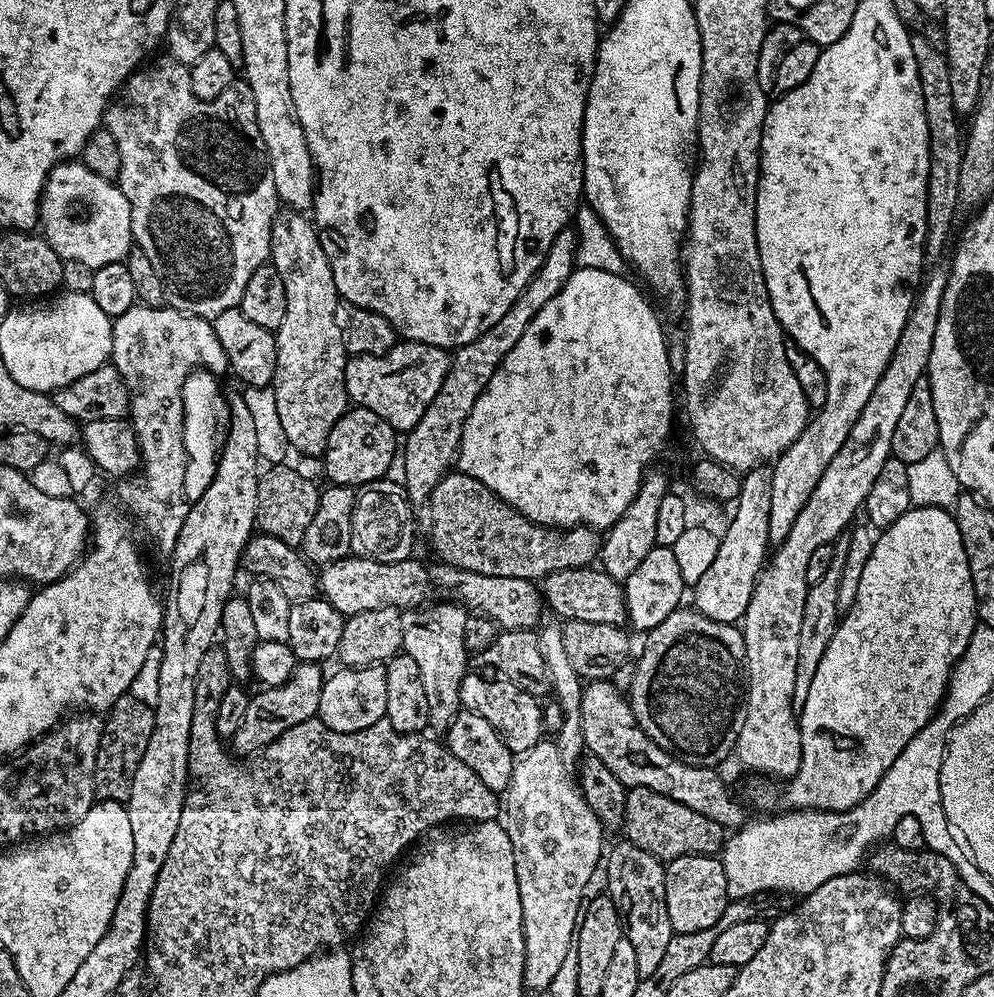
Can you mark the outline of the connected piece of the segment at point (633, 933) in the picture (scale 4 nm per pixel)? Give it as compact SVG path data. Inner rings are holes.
M621 842L607 849L606 868L608 864L607 895L612 897L620 912L623 939L634 946L634 955L638 974L642 977L652 973L664 956L666 945L674 935L670 926L670 914L666 914L665 865L654 854L638 850L638 846Z

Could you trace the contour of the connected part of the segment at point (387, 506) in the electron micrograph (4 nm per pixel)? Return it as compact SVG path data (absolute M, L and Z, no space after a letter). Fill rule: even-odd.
M381 478L363 485L356 492L354 514L352 515L352 529L350 542L352 543L351 555L361 556L374 562L402 562L413 555L412 547L416 544L416 520L412 517L414 505L408 498L408 490L403 483L392 481L392 478Z

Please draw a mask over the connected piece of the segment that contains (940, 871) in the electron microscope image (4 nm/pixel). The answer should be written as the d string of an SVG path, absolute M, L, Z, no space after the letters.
M892 842L875 849L866 860L867 867L873 875L879 876L891 887L903 895L925 894L932 897L936 904L944 904L948 912L960 912L960 916L968 916L968 908L976 908L976 900L968 896L970 888L962 882L961 876L954 869L954 864L945 855L938 852L906 851Z

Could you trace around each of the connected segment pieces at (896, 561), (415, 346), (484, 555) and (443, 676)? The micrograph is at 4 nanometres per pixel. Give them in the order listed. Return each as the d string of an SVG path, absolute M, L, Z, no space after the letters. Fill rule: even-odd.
M909 508L898 522L883 529L874 546L870 550L870 558L866 558L866 566L862 569L862 578L858 581L858 598L854 598L854 606L843 613L836 625L834 638L830 638L830 646L826 646L826 654L822 654L822 662L818 662L818 670L814 670L814 678L810 681L810 694L806 694L806 702L798 716L800 733L802 734L802 762L800 768L787 781L784 788L784 808L788 810L811 810L813 812L841 812L850 810L882 782L882 774L890 770L894 758L906 750L906 742L930 722L930 718L944 701L944 693L948 691L948 680L952 676L952 668L958 658L966 650L973 630L978 627L976 614L976 595L974 582L970 578L970 562L966 554L966 546L962 542L962 534L958 530L955 515L946 508Z
M398 342L381 356L351 357L344 371L348 399L355 407L374 410L397 433L406 434L434 402L451 364L449 349L415 342Z
M459 470L449 471L438 482L428 496L428 536L432 539L432 548L439 559L450 568L470 570L474 574L493 576L494 578L522 578L533 582L543 581L544 577L558 570L587 568L597 563L600 555L602 536L595 528L548 528L544 524L530 522L518 510L514 510L490 486L482 486L478 478Z
M429 603L415 610L405 611L402 618L403 651L414 658L414 662L418 662L422 686L426 690L426 702L430 702L428 728L440 732L436 734L447 733L456 715L462 711L460 691L470 668L470 654L464 645L469 613L459 603L440 603L444 604Z

